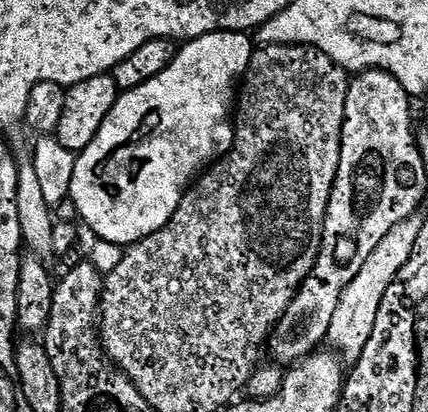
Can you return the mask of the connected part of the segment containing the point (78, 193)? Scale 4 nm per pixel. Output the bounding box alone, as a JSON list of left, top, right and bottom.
[69,31,256,247]

